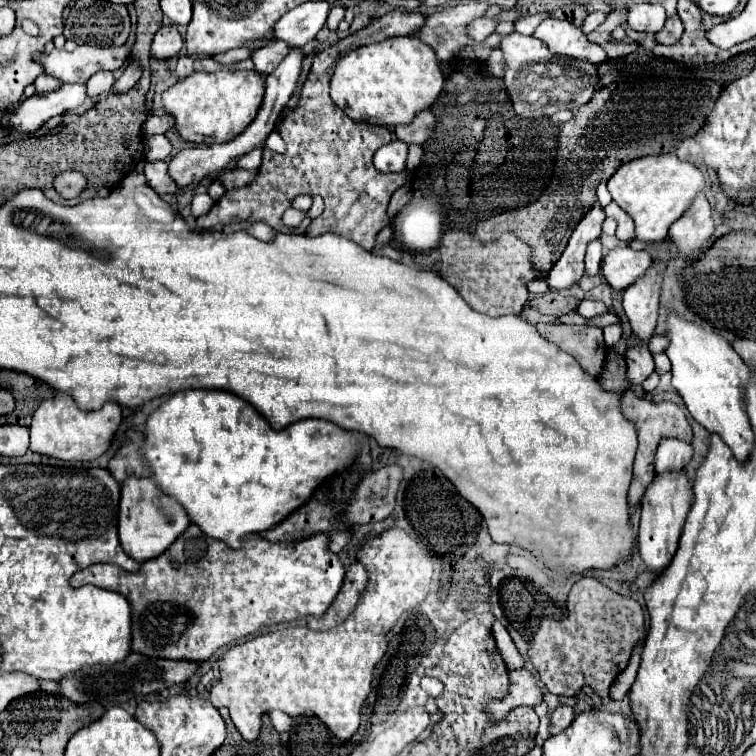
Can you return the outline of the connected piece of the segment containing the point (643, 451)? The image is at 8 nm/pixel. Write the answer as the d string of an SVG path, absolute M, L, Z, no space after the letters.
M626 393L622 397L622 413L636 423L638 427L638 453L636 453L636 461L634 461L634 479L632 479L632 485L630 485L630 493L628 493L628 499L630 499L630 511L634 511L638 505L640 505L640 499L644 495L644 489L650 485L650 481L654 479L654 453L656 453L656 447L662 439L666 437L680 437L684 441L692 441L692 429L686 421L686 415L682 413L682 409L674 403L652 403L652 401L646 401L642 397L636 397L634 393Z

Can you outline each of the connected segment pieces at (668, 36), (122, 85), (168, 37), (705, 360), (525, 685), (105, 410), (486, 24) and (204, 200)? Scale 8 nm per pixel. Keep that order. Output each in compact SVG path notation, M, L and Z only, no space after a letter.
M676 15L668 17L666 25L656 33L656 41L662 43L662 45L672 45L682 37L682 31L684 31L684 27L682 27L680 19Z
M130 61L126 71L124 71L124 75L114 83L114 91L116 93L126 93L128 89L132 89L138 83L140 77L142 77L142 67L136 65L134 61Z
M160 27L152 41L152 53L158 59L170 59L180 53L182 45L184 45L184 41L176 27Z
M668 315L666 335L670 345L666 355L672 361L672 385L682 395L690 415L708 431L728 443L734 457L742 463L754 449L754 433L744 407L744 395L750 381L750 367L740 355L714 331L706 331L696 323L688 323L678 315Z
M528 669L510 671L510 691L508 699L514 707L530 705L536 707L542 703L542 691L536 683L536 677Z
M58 393L56 397L42 401L34 411L30 423L30 451L62 461L92 461L108 451L120 423L122 411L114 401L104 403L98 411L82 411L70 395Z
M480 17L480 19L472 21L472 23L468 25L466 31L468 31L468 35L470 35L472 39L476 39L476 41L484 41L486 37L490 37L490 35L496 31L496 25L498 25L496 19Z
M196 193L192 199L192 215L194 217L206 215L212 209L212 205L214 205L214 199L208 193Z

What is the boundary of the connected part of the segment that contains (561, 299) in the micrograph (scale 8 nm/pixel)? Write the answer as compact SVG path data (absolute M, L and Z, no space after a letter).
M544 293L544 295L538 295L532 299L532 307L538 309L540 313L544 315L554 315L554 317L560 317L560 315L566 315L570 311L574 311L578 307L578 299L570 297L570 295L562 295L562 293Z

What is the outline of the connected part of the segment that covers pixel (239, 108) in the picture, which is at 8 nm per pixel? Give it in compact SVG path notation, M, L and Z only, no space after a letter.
M256 71L192 73L164 91L164 107L176 119L176 131L190 143L228 143L256 117L264 99L264 77Z

